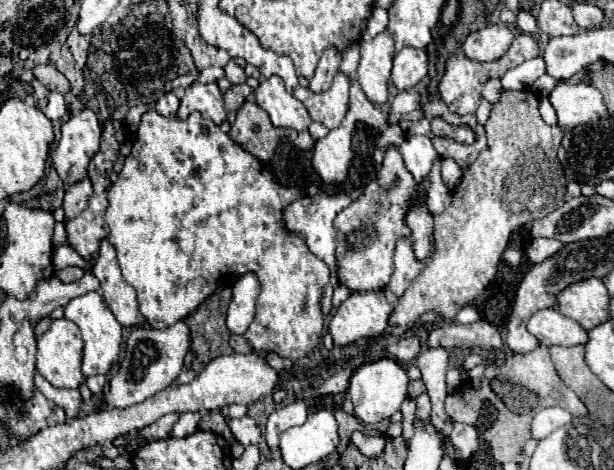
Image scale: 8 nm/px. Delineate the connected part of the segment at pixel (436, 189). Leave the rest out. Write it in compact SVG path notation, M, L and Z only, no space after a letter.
M435 162L431 170L431 186L427 192L427 208L429 212L433 212L433 216L441 214L451 204L451 190L443 184L439 168L441 168L439 162Z

